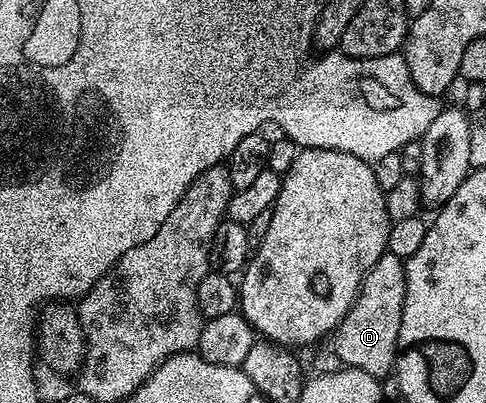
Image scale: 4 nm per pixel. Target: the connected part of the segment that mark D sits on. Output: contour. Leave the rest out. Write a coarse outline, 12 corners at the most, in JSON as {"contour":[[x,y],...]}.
{"contour":[[385,253],[334,332],[345,368],[393,374],[405,260]]}

